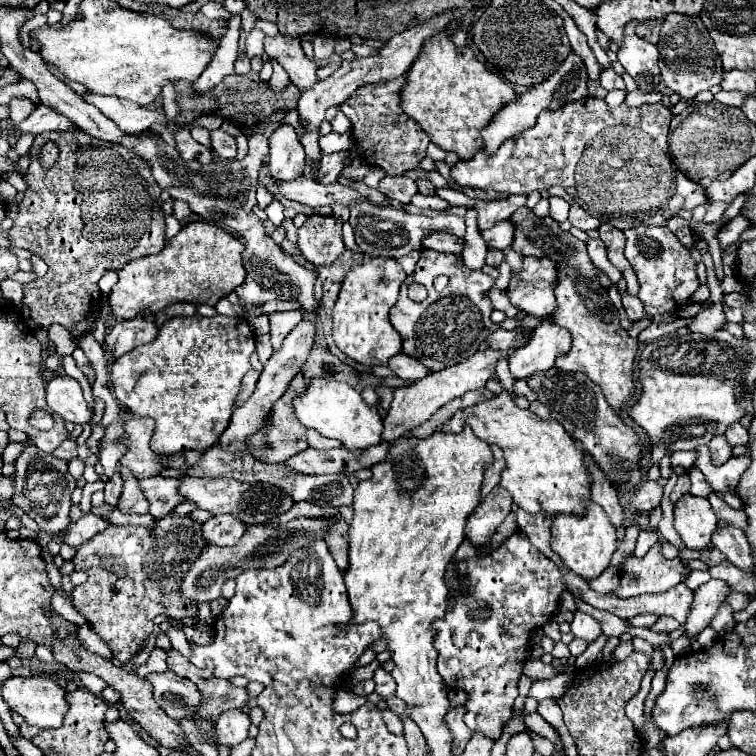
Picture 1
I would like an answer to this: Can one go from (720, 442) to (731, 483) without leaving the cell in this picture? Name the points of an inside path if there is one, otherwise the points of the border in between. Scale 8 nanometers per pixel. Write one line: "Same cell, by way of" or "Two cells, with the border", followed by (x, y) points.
Two cells, with the border (709, 445), (712, 461), (716, 465), (723, 465), (725, 462), (727, 462), (727, 460), (730, 460), (734, 456)

